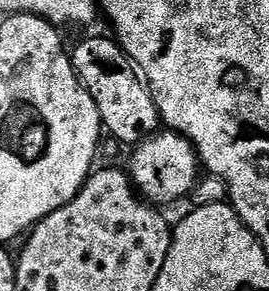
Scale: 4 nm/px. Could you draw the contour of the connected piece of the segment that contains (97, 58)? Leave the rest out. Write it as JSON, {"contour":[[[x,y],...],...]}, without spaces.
{"contour":[[[114,37],[87,38],[70,51],[71,63],[79,82],[93,96],[97,112],[103,121],[103,130],[111,133],[128,148],[134,148],[153,134],[160,133],[161,119],[159,109],[147,89],[143,75],[135,67],[135,61],[127,55]]]}

